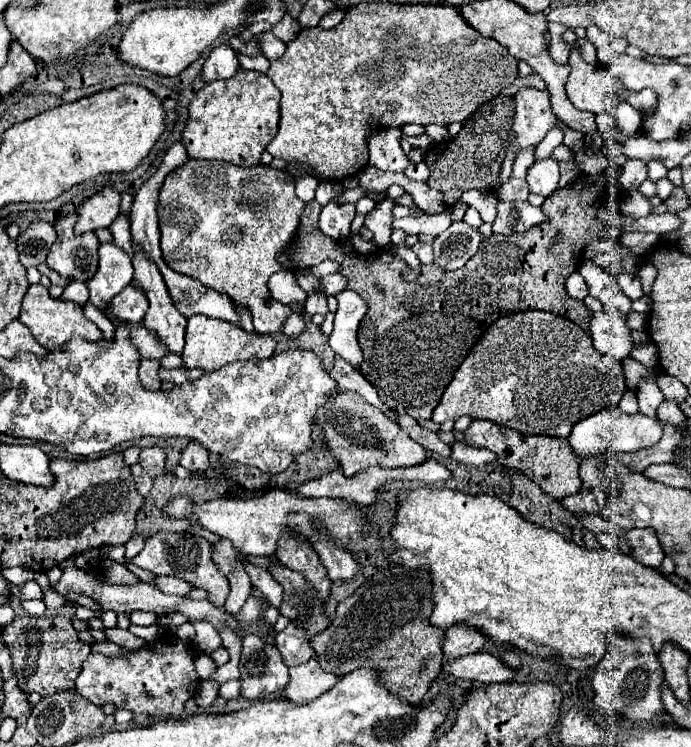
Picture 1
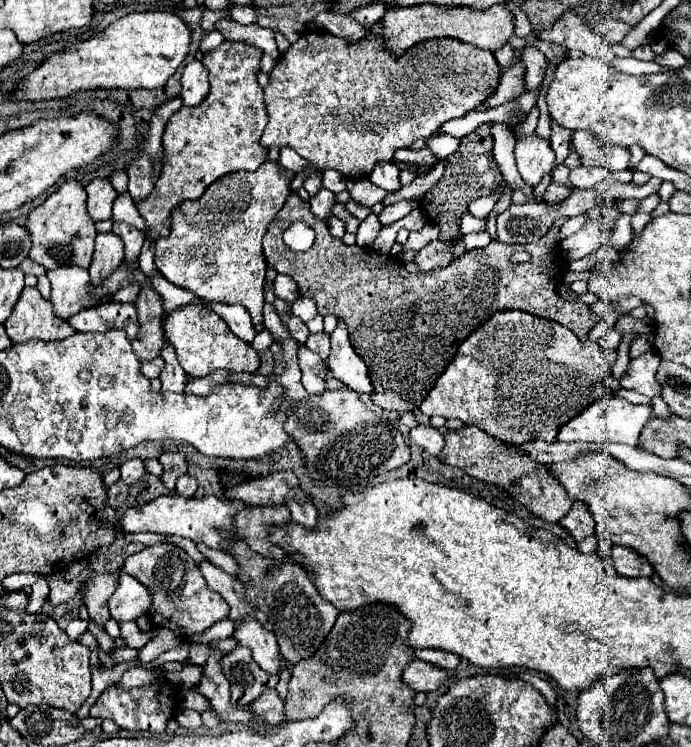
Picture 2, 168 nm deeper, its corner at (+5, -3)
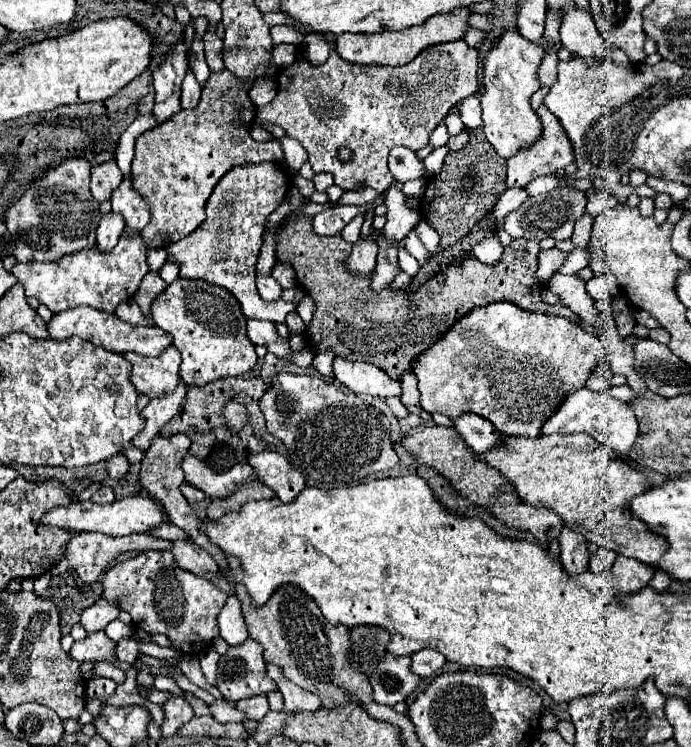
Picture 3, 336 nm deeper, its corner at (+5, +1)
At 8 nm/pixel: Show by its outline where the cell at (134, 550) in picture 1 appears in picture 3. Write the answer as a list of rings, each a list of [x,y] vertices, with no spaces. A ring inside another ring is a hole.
[[[104,631],[98,635],[88,635],[84,641],[76,641],[70,649],[70,657],[74,661],[116,661],[114,641],[106,637]]]

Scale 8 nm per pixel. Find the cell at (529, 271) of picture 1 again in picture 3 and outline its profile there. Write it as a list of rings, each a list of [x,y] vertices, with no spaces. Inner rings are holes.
[[[312,217],[290,221],[278,233],[276,243],[276,259],[290,261],[298,285],[318,301],[314,319],[304,331],[304,341],[318,347],[318,353],[330,349],[336,357],[348,361],[374,363],[392,379],[400,379],[404,371],[412,371],[410,359],[414,359],[418,351],[424,351],[424,347],[430,347],[430,343],[436,343],[436,339],[444,335],[456,319],[474,307],[510,301],[528,311],[560,315],[576,321],[576,315],[566,305],[546,305],[542,301],[542,283],[534,275],[538,269],[536,241],[512,241],[498,265],[484,265],[474,257],[460,265],[450,265],[426,281],[416,293],[406,289],[384,289],[382,293],[374,293],[370,289],[370,277],[354,277],[344,265],[344,259],[348,259],[352,251],[352,243],[344,241],[340,235],[316,235],[312,231]],[[520,247],[524,249],[522,255]]]

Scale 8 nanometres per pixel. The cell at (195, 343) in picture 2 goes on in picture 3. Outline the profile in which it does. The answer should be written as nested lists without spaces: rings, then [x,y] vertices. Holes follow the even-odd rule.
[[[176,279],[150,305],[154,323],[168,331],[182,355],[180,379],[204,387],[222,377],[238,377],[256,365],[254,343],[246,335],[246,315],[238,299],[224,287],[200,279]]]

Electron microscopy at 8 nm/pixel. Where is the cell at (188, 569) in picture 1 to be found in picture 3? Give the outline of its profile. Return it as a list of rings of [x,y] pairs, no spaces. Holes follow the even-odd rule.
[[[144,551],[138,553],[134,559],[126,559],[104,573],[102,579],[102,597],[106,601],[116,601],[122,611],[128,611],[136,629],[146,633],[162,633],[172,641],[172,647],[184,655],[198,655],[200,651],[208,649],[210,643],[218,637],[218,613],[224,607],[228,595],[214,587],[214,583],[198,577],[194,573],[182,571],[176,567],[174,557],[170,551]]]

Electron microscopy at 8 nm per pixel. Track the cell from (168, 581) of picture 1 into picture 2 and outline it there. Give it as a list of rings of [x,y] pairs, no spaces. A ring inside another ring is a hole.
[[[122,573],[120,583],[114,591],[114,595],[108,601],[110,615],[120,621],[134,621],[140,615],[146,615],[152,607],[152,595],[148,587],[144,587],[138,579],[132,575]]]

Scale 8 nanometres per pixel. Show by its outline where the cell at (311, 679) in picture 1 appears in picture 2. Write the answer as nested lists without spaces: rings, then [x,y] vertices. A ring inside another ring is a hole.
[[[276,689],[264,691],[250,707],[260,717],[264,717],[264,721],[268,725],[278,725],[278,723],[284,723],[284,719],[286,719],[286,715],[284,715],[284,699],[278,695]]]

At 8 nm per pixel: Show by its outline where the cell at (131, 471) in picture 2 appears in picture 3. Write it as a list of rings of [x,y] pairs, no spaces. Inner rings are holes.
[[[118,453],[118,455],[110,457],[110,459],[106,459],[108,475],[110,475],[110,477],[114,477],[114,479],[124,477],[124,473],[128,471],[128,467],[130,467],[130,463],[124,459],[124,455],[122,455],[122,453]]]

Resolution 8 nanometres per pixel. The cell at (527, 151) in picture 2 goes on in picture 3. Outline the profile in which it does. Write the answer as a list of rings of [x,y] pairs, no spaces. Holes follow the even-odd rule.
[[[508,29],[496,39],[494,47],[482,61],[482,131],[494,151],[504,159],[516,155],[522,147],[528,147],[528,143],[532,143],[542,131],[540,119],[530,105],[530,97],[540,89],[538,65],[542,55],[544,49],[538,43],[524,39],[518,29]]]

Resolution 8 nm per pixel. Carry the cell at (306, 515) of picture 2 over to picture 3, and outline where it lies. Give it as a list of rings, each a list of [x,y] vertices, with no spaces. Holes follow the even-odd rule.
[[[260,451],[256,455],[250,453],[248,463],[256,471],[258,479],[268,485],[284,503],[294,501],[294,497],[306,487],[304,477],[288,463],[284,455],[274,451]]]

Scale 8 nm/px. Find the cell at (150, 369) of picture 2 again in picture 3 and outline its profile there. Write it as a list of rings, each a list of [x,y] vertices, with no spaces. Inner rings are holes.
[[[174,345],[170,349],[166,349],[160,357],[144,357],[144,355],[136,355],[136,353],[126,353],[124,357],[126,357],[126,361],[132,363],[132,377],[130,379],[140,395],[148,395],[150,399],[154,399],[154,397],[168,395],[176,389],[176,385],[180,381],[180,375],[178,375],[180,351]]]

